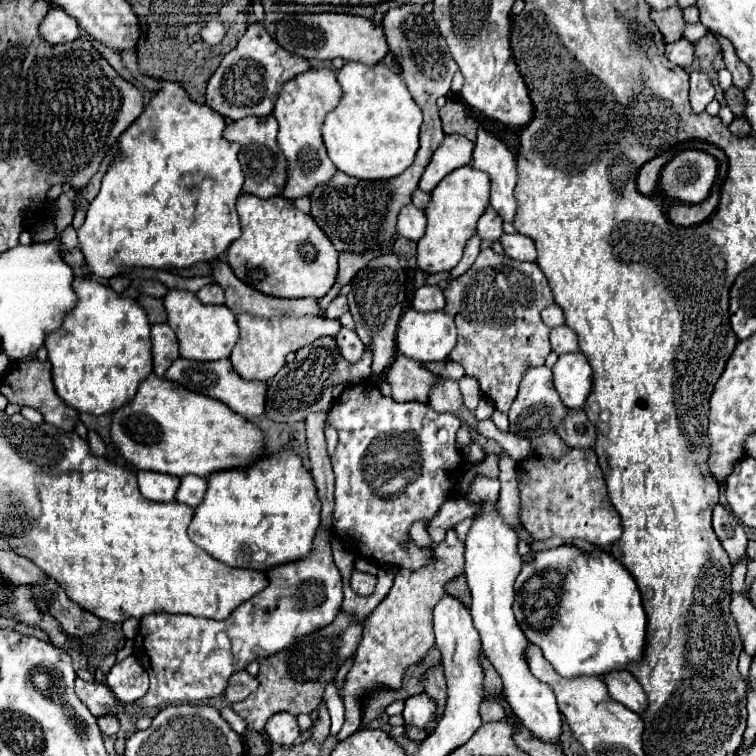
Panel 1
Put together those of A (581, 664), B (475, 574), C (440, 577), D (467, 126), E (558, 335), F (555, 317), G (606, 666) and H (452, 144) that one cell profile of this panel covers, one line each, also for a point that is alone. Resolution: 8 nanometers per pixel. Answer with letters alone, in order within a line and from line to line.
A G
B
C
D
E
F
H

